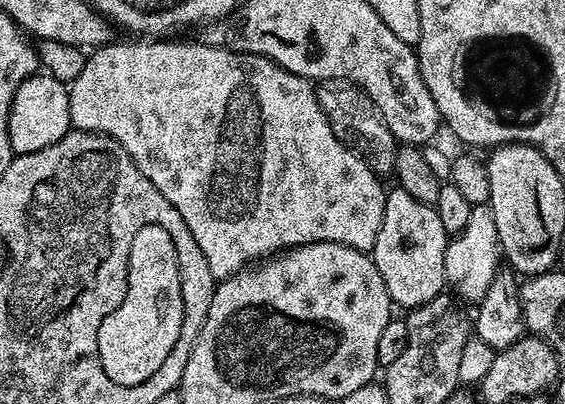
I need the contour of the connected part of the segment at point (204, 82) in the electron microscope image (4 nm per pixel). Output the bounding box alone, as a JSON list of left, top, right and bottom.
[68,39,386,277]

